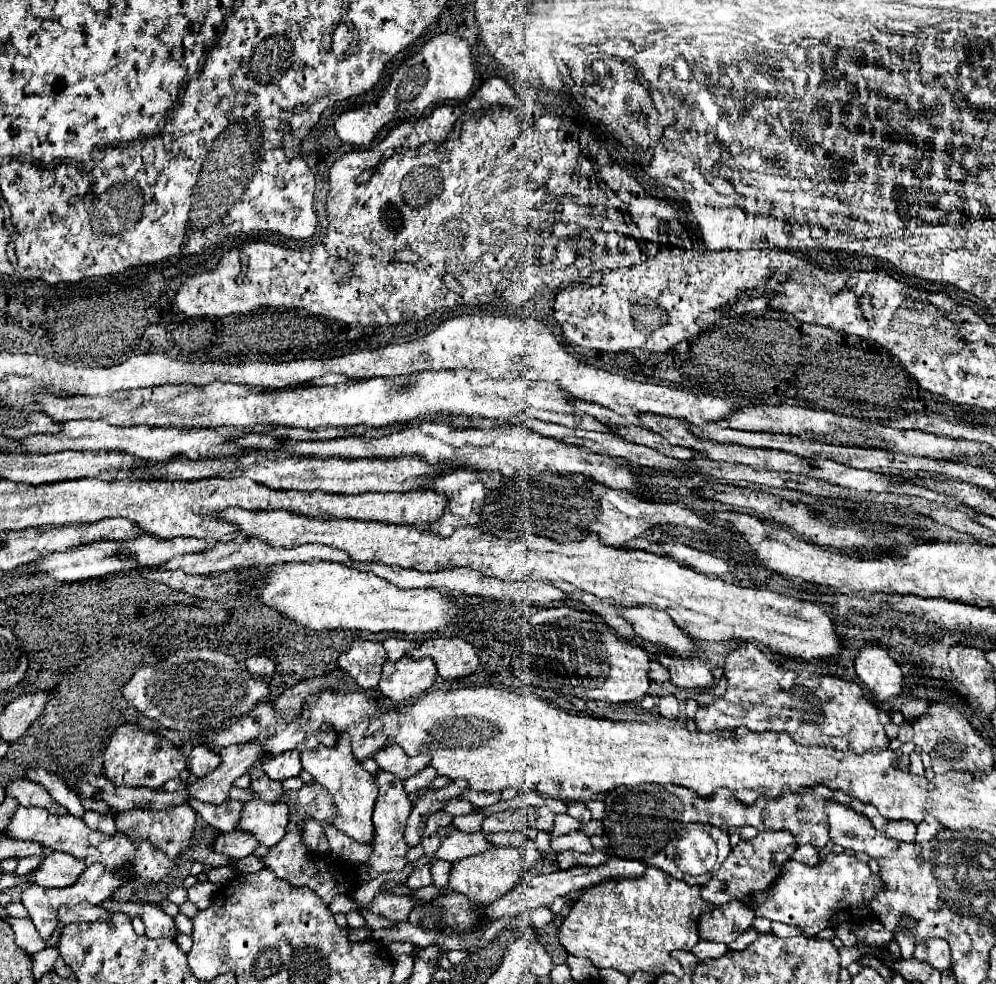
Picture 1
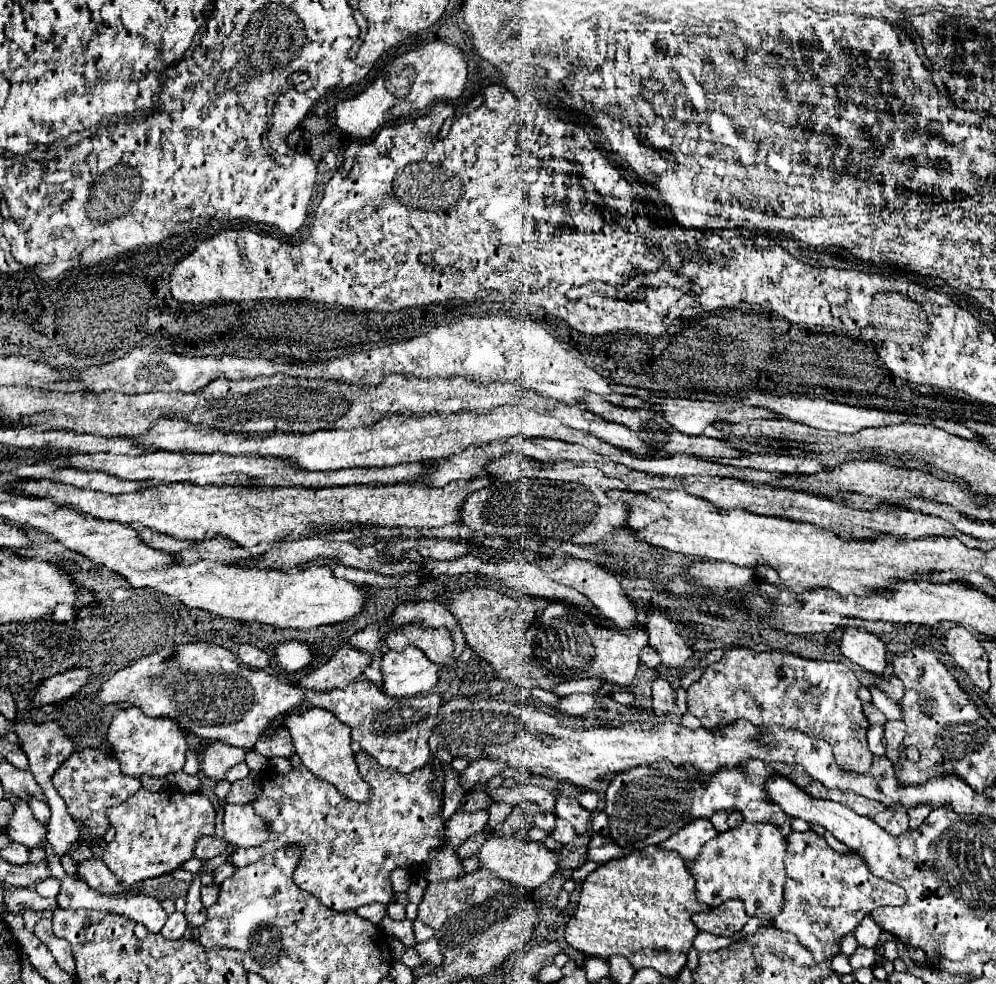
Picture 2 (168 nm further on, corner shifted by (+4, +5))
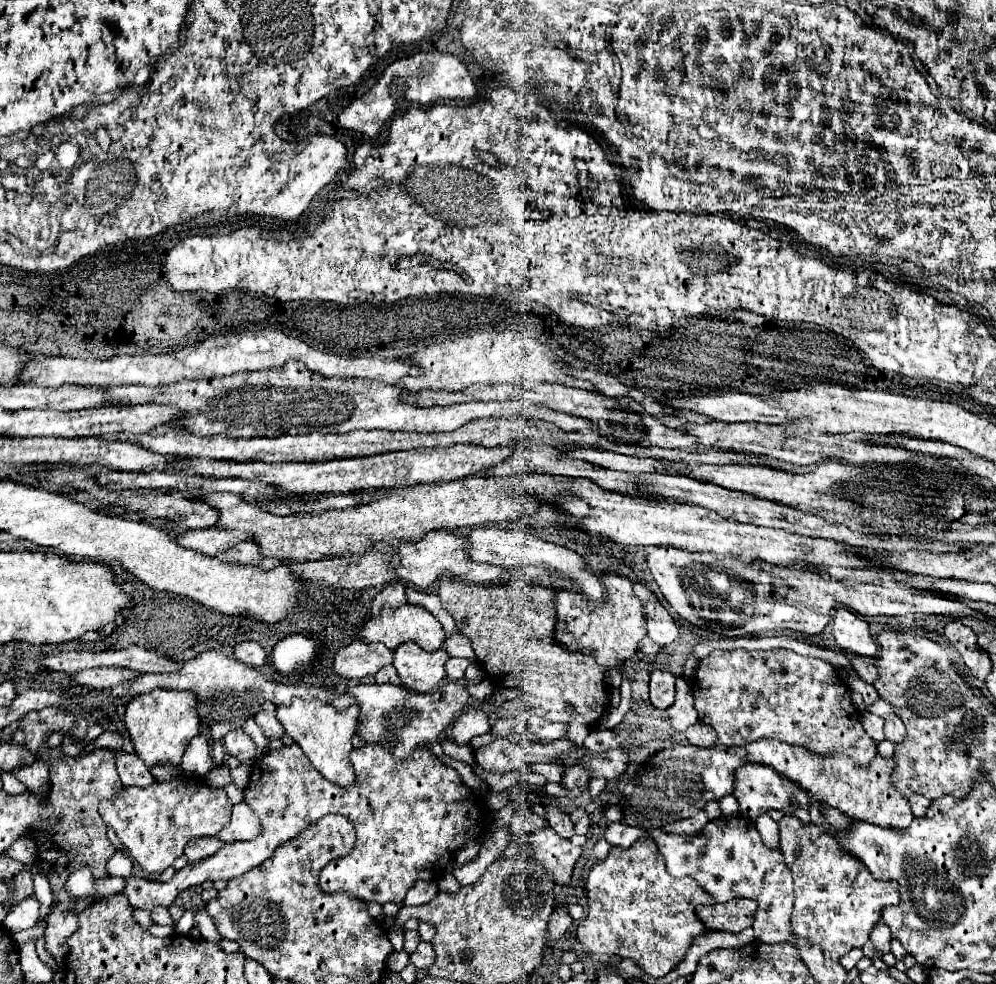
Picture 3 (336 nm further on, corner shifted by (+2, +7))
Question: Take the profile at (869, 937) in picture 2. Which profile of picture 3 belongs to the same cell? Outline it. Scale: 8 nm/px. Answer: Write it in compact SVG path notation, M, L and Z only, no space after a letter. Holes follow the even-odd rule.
M879 920L875 926L873 926L873 930L871 930L871 936L869 936L869 940L875 944L875 948L879 950L879 952L889 952L889 944L891 944L891 930L889 930L889 926L883 922L883 920Z

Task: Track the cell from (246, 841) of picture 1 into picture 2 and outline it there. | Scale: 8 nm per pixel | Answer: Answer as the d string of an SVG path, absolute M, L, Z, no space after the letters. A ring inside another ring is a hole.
M205 836L205 838L199 838L197 844L195 844L195 858L199 860L211 860L219 854L223 854L227 848L227 842L219 836Z

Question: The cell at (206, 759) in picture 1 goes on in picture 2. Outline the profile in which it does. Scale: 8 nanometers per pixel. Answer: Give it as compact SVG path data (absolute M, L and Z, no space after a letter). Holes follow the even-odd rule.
M215 742L203 752L203 772L213 780L225 780L225 772L245 761L246 751L243 748L229 746L225 742Z

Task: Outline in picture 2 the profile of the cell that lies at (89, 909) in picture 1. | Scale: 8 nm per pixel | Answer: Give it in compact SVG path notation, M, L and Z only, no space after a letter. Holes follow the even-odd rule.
M5 888L3 892L5 908L13 914L23 914L27 908L31 910L57 910L57 902L53 898L41 898L31 888Z

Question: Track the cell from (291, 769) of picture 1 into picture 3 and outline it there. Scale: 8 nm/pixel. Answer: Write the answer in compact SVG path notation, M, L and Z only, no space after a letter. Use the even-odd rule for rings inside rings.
M263 704L263 708L255 714L255 722L267 738L283 738L283 734L285 734L285 728L281 726L281 722L275 716L273 704Z

